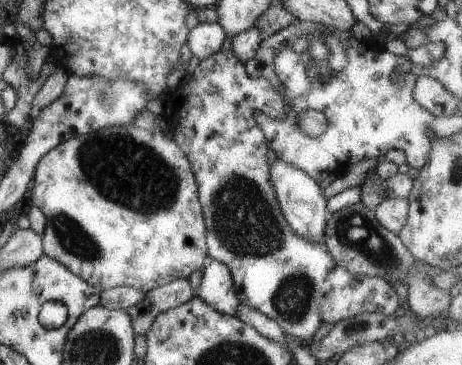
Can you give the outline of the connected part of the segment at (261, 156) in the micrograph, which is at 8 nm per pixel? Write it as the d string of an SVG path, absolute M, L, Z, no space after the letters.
M231 49L225 54L219 50L200 60L193 74L187 75L179 88L168 92L164 98L161 116L166 121L167 130L173 132L176 144L187 156L198 185L208 255L229 268L242 304L265 314L277 322L283 332L302 340L303 344L311 342L315 331L325 322L335 324L359 313L387 316L401 313L397 292L386 280L350 275L342 266L335 264L326 245L302 239L289 226L270 181L267 140L254 117L257 110L261 110L261 104L277 98L277 92L265 90L273 87L263 77L249 76L245 63Z

